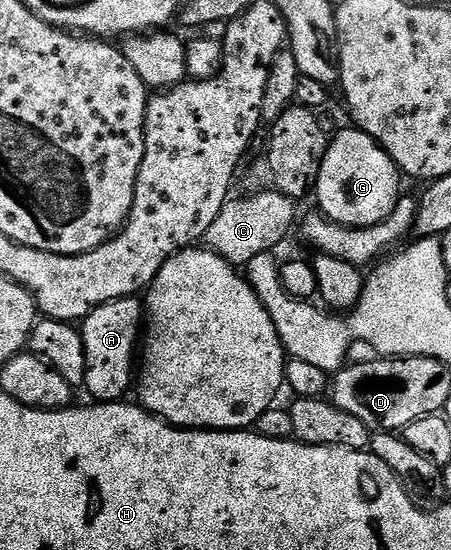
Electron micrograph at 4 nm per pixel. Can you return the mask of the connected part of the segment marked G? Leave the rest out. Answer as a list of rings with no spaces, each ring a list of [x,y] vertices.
[[[347,126],[328,142],[322,170],[318,170],[314,200],[320,203],[319,211],[329,220],[347,228],[378,226],[398,206],[402,189],[402,173],[386,150],[370,134],[355,126]]]

